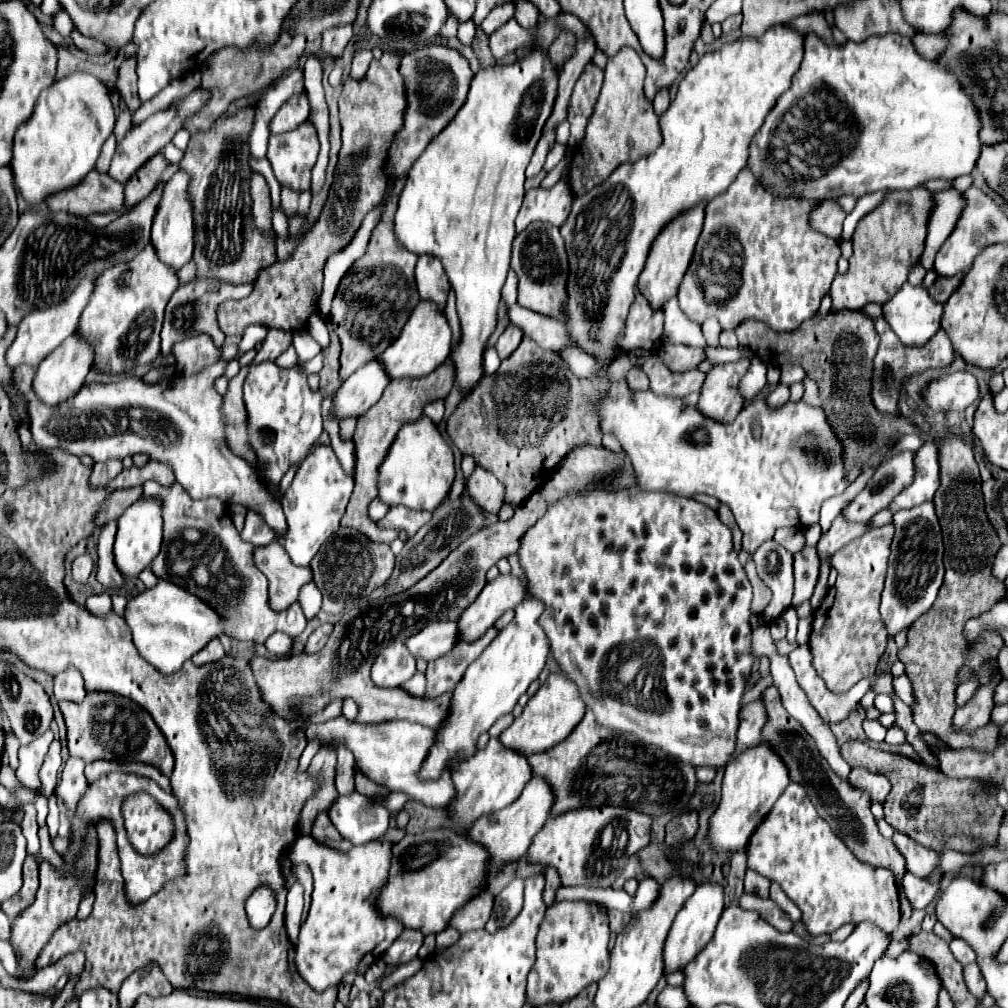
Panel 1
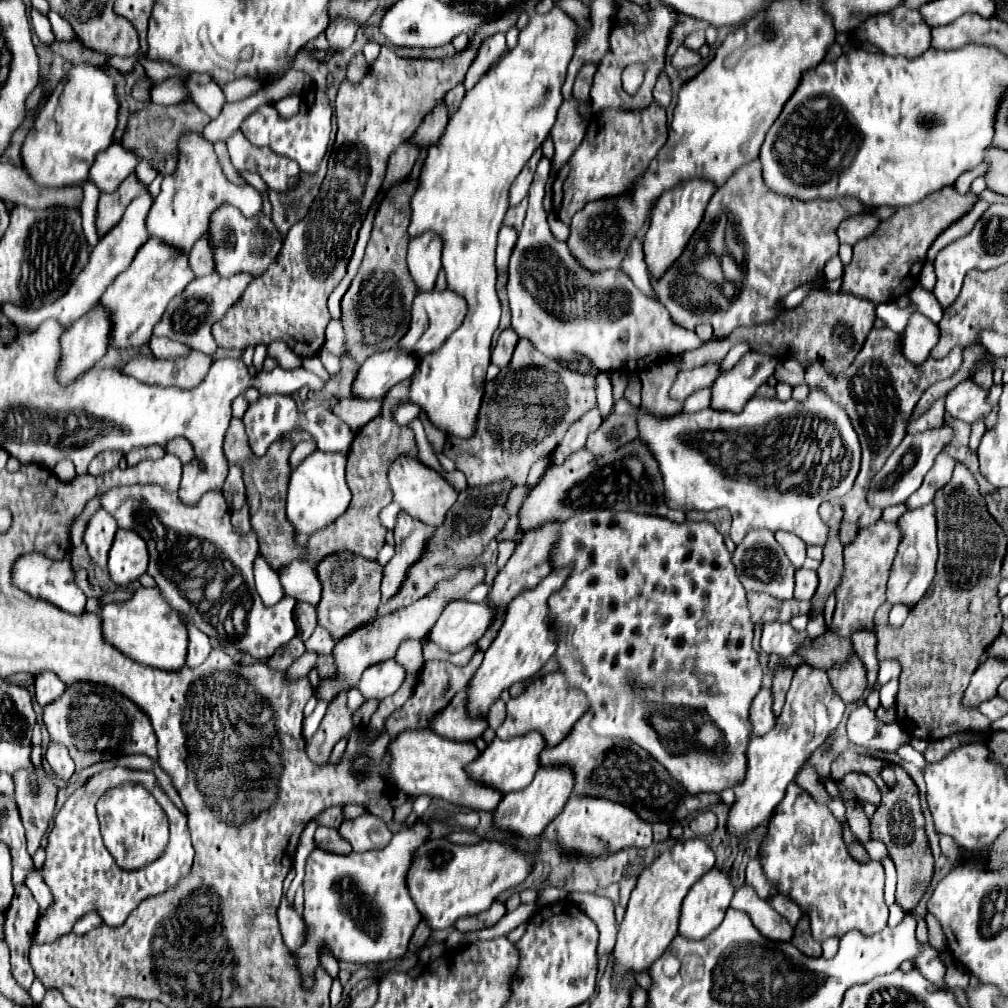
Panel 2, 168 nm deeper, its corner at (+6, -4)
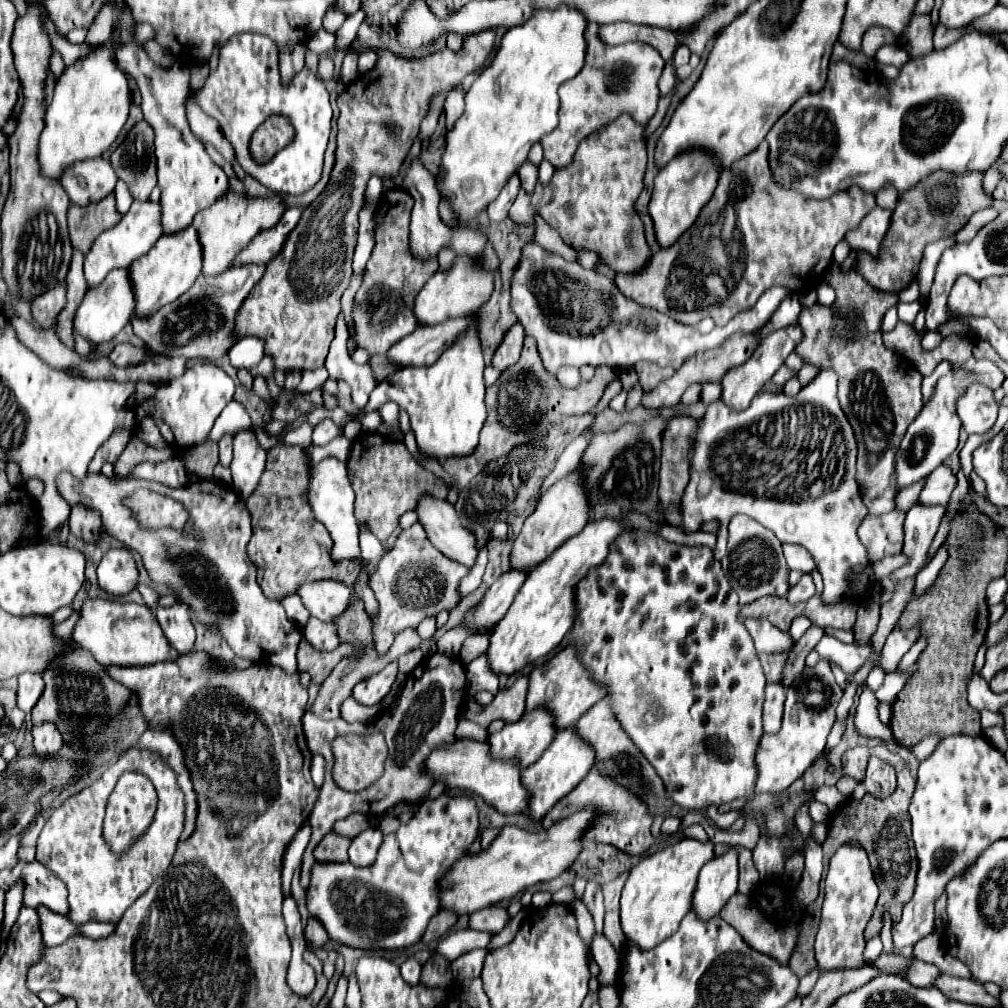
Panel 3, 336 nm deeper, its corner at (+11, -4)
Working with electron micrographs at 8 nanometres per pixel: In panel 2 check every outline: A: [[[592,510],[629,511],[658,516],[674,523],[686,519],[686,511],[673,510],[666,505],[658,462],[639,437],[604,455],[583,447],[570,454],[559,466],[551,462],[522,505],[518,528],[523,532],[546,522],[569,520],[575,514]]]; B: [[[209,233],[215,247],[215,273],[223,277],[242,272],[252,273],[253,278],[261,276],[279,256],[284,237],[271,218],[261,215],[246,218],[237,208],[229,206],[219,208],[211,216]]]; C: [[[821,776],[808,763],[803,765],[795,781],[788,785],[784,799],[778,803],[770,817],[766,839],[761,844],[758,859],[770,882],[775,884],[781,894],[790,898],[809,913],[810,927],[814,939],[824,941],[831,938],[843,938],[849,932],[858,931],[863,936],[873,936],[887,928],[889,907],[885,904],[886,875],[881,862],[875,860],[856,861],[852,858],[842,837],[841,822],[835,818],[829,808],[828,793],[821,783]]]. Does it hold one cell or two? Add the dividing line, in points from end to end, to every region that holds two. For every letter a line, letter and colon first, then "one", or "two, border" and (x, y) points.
A: one
B: one
C: two, border (794, 782), (803, 787), (815, 799), (826, 804)

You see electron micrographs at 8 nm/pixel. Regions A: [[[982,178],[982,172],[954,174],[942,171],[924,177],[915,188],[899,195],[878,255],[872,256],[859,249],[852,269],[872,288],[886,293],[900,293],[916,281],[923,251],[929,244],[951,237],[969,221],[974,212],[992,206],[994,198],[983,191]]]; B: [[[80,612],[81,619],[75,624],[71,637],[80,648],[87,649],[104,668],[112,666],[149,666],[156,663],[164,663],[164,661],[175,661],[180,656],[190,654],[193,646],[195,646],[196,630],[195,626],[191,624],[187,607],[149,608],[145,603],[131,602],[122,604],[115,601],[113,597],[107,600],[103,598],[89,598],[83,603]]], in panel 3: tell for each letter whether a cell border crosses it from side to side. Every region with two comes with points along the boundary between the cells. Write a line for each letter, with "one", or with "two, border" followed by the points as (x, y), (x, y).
A: one
B: two, border (155, 608), (155, 619), (170, 645), (180, 655)

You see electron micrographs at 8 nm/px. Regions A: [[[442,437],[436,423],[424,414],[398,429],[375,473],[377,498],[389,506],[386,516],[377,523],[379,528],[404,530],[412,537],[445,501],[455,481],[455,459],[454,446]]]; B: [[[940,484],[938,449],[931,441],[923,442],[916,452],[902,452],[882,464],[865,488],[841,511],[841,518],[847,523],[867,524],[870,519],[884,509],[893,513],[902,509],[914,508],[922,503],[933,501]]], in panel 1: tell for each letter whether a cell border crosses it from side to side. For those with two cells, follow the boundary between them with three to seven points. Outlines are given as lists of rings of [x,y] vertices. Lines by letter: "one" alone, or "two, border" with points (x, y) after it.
A: two, border (389, 507), (401, 504), (412, 509), (426, 510), (431, 513)
B: two, border (915, 452), (912, 459), (913, 473), (910, 483), (889, 502), (886, 506), (887, 508)

